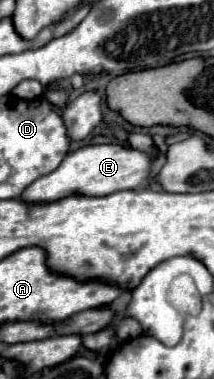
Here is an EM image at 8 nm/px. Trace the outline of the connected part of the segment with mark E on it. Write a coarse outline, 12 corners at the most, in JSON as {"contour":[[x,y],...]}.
{"contour":[[117,143],[71,151],[21,199],[139,191],[153,155]]}

